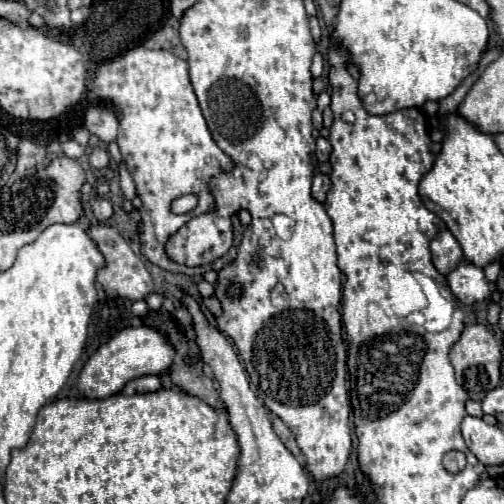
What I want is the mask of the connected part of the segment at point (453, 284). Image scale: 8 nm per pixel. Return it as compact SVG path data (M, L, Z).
M462 260L448 276L448 288L462 304L474 304L484 300L492 290L494 284L488 284L484 280L482 268L476 268L474 264Z

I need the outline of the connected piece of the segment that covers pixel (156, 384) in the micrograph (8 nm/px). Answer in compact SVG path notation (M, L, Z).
M140 376L140 378L134 378L130 380L126 386L124 386L124 394L138 394L138 392L156 392L160 390L160 376Z

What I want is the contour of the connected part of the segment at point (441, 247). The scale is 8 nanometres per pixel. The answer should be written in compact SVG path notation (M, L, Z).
M446 228L434 236L430 242L430 252L436 270L442 274L448 274L462 260L462 248Z

